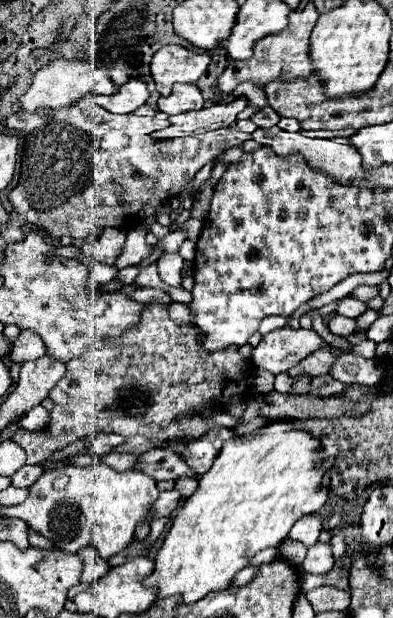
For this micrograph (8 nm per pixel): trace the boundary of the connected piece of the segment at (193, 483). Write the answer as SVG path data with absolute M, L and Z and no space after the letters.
M181 477L175 481L175 489L179 491L181 499L189 499L191 493L197 489L197 479L191 479L191 477Z

